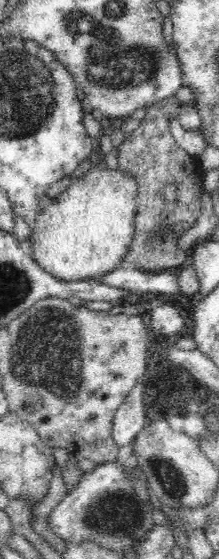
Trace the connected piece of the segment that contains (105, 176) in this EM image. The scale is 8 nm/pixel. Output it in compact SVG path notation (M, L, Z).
M102 159L82 177L70 180L68 188L51 198L46 208L38 212L31 227L31 258L45 273L56 277L60 281L98 281L103 277L119 269L127 257L128 246L131 245L134 236L134 216L137 207L137 182L129 173L121 172L121 168L108 169Z

